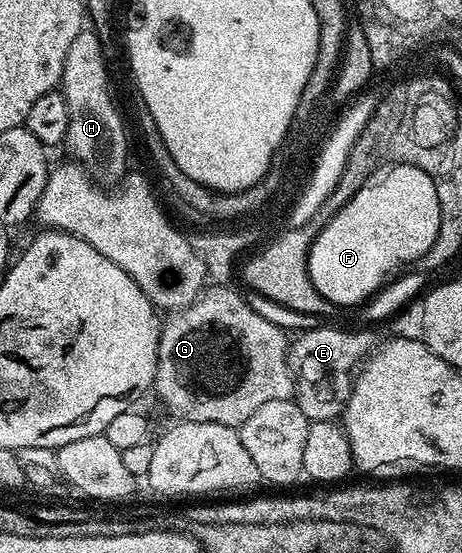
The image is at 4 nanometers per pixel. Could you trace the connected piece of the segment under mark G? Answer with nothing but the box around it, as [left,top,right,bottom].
[152,287,296,429]

